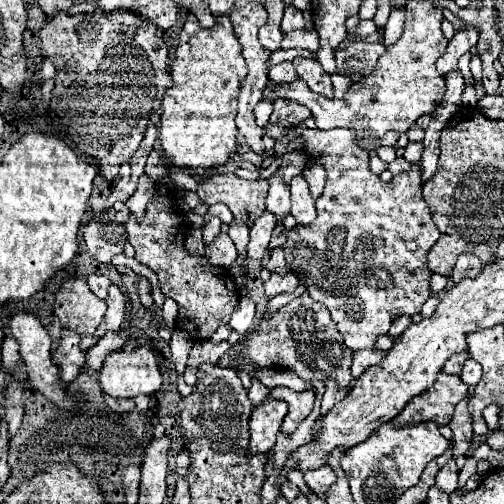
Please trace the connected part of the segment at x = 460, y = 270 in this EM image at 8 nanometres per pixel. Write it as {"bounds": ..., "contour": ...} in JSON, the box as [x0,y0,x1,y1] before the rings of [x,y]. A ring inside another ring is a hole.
{"bounds":[452,254,484,284],"contour":[[[460,254],[452,270],[452,280],[458,284],[462,278],[474,278],[482,272],[482,268],[484,268],[484,262],[474,254]]]}

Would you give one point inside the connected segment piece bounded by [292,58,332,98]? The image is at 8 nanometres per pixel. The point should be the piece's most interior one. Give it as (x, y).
(309, 70)

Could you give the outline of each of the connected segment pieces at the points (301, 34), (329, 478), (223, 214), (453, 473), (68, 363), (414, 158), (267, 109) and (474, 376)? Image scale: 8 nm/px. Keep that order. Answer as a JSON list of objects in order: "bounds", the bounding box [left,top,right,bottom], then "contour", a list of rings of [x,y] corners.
[{"bounds":[282,30,318,52],"contour":[[[294,30],[282,40],[282,48],[306,48],[310,52],[318,52],[318,46],[318,34],[314,30]]]},{"bounds":[304,464,336,494],"contour":[[[324,464],[322,468],[308,470],[304,474],[304,480],[316,494],[326,494],[330,490],[330,486],[336,482],[336,472],[328,464]]]},{"bounds":[207,203,234,224],"contour":[[[217,203],[209,207],[207,214],[218,217],[222,223],[230,224],[234,219],[229,208],[223,203]]]},{"bounds":[436,460,458,494],"contour":[[[452,460],[444,468],[440,468],[440,472],[436,476],[436,486],[440,490],[444,490],[446,494],[452,494],[458,488],[458,468]]]},{"bounds":[52,330,86,382],"contour":[[[64,330],[58,350],[52,356],[60,366],[60,378],[72,382],[86,364],[86,352],[80,348],[80,334],[74,330]]]},{"bounds":[404,142,424,162],"contour":[[[410,142],[404,150],[404,158],[408,162],[420,162],[420,156],[422,156],[422,150],[424,150],[424,144],[422,142]]]},{"bounds":[254,100,272,126],"contour":[[[260,100],[254,108],[254,116],[256,116],[256,124],[258,126],[266,126],[268,118],[272,114],[272,102],[270,100]]]},{"bounds":[460,358,482,386],"contour":[[[468,358],[468,360],[464,362],[464,368],[462,368],[462,374],[460,374],[462,382],[466,382],[468,386],[474,386],[474,384],[476,384],[476,382],[480,380],[480,376],[482,376],[482,368],[480,368],[480,364],[478,364],[476,360]]]}]

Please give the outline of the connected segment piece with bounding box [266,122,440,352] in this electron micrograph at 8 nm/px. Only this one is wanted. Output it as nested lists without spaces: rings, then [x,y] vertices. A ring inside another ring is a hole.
[[[276,122],[276,124],[268,124],[266,130],[268,130],[268,132],[284,132],[278,140],[282,140],[282,142],[286,142],[286,144],[296,142],[296,140],[302,140],[302,146],[296,148],[296,152],[300,152],[300,154],[304,156],[304,160],[314,160],[316,164],[322,164],[322,166],[326,168],[326,172],[328,172],[326,188],[324,188],[322,196],[318,198],[318,210],[316,210],[318,216],[316,216],[316,220],[314,220],[310,226],[294,226],[294,228],[288,232],[288,240],[286,240],[286,244],[284,244],[286,264],[288,264],[290,270],[298,276],[298,280],[306,286],[308,294],[310,294],[312,298],[316,298],[318,302],[322,302],[322,304],[330,310],[332,320],[334,320],[338,332],[340,332],[342,338],[344,338],[344,344],[346,344],[352,352],[358,352],[358,350],[374,350],[378,336],[382,336],[382,334],[388,332],[388,328],[390,328],[390,324],[392,324],[394,318],[398,318],[398,316],[402,316],[402,314],[408,314],[408,316],[418,314],[420,308],[422,308],[422,304],[424,304],[426,298],[430,296],[430,286],[428,286],[430,270],[428,270],[428,266],[426,266],[426,252],[434,246],[434,242],[438,240],[440,232],[438,232],[436,224],[432,222],[430,210],[428,210],[428,206],[426,206],[426,202],[424,202],[424,198],[422,198],[422,168],[420,168],[420,164],[412,164],[408,172],[400,172],[400,174],[396,174],[390,182],[382,182],[380,176],[370,170],[370,166],[368,166],[368,154],[356,146],[354,134],[352,134],[352,130],[348,130],[348,128],[336,128],[336,130],[318,130],[318,128],[316,128],[316,130],[310,130],[306,124],[298,124],[298,126],[292,126],[292,128],[282,128],[282,126]]]

